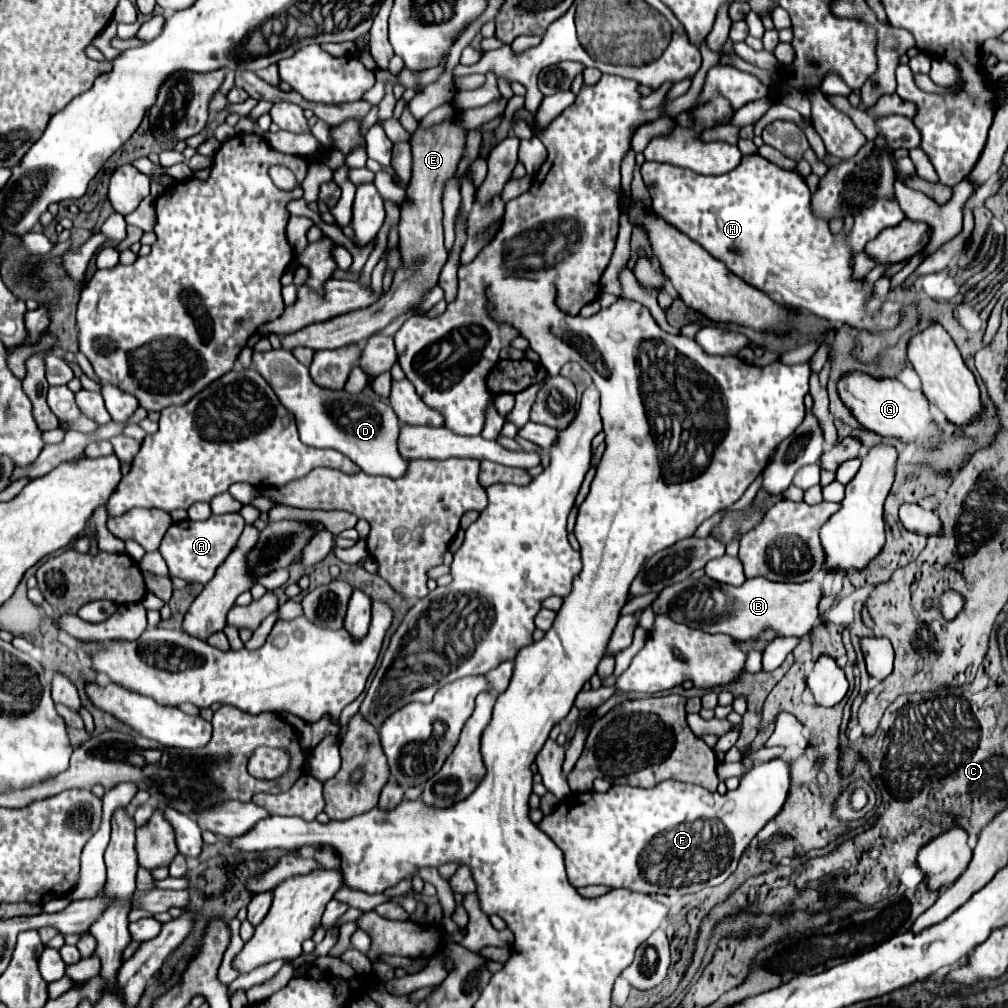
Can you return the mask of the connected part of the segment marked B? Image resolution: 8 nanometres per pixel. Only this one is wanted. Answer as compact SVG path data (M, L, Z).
M711 577L685 579L665 587L651 603L655 615L669 615L675 623L701 629L705 633L725 633L735 639L747 641L763 633L763 629L775 629L781 637L803 637L817 621L817 605L821 591L817 581L807 583L775 583L765 577L747 579L741 587L723 585Z

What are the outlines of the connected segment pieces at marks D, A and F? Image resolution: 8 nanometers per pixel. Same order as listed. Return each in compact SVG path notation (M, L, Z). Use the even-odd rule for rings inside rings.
M271 349L267 353L253 353L255 369L265 377L265 381L275 389L279 401L295 415L299 437L305 445L337 449L347 455L361 471L367 475L385 475L391 479L401 479L409 473L409 459L399 453L399 419L389 405L379 399L367 397L363 393L353 395L347 389L327 389L315 385L309 369L299 363L293 353Z
M227 513L227 515L211 515L205 521L179 521L173 523L159 547L159 553L167 561L169 573L185 579L187 583L201 583L205 585L213 575L215 569L227 559L227 555L233 551L233 547L239 541L239 535L245 527L245 521L239 513Z
M779 757L749 769L735 791L725 795L709 793L699 785L687 785L681 781L663 781L651 789L613 785L607 793L573 793L563 799L551 815L545 815L539 823L539 829L547 833L555 845L565 855L567 877L573 887L585 885L607 885L607 887L625 887L641 893L661 893L661 895L687 895L697 893L709 885L709 879L721 875L723 879L733 871L737 861L737 839L739 839L739 857L751 839L773 819L791 787L791 767L789 761Z

